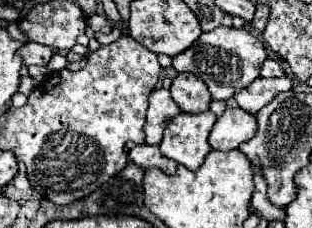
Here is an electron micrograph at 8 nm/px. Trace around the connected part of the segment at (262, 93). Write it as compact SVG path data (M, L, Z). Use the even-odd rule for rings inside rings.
M279 76L279 78L257 78L253 80L249 86L245 86L243 90L235 92L235 100L237 104L251 112L257 114L259 108L267 106L279 92L287 92L291 90L293 80L289 76Z

